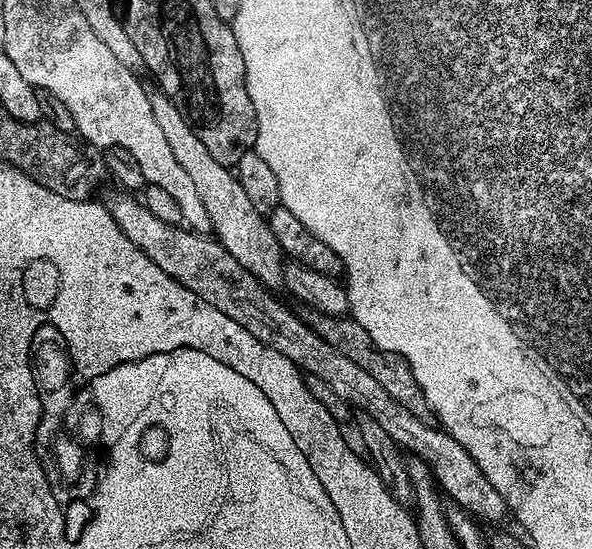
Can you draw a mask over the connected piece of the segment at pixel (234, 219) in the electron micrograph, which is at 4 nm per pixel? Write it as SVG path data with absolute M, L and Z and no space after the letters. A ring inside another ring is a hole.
M151 95L153 117L157 117L157 125L160 126L165 141L169 141L169 149L173 149L173 157L177 157L177 162L184 167L185 173L189 173L201 201L205 201L205 211L209 213L214 238L219 240L219 244L246 271L253 273L253 277L257 277L264 287L282 288L285 256L281 245L277 245L277 237L273 237L273 229L264 212L257 210L253 201L249 201L234 170L223 167L221 161L217 161L217 157L213 157L209 149L205 149L201 137L195 135L190 121L174 99L163 95Z

